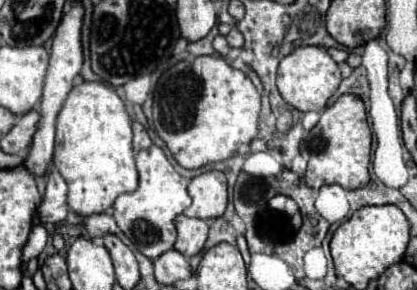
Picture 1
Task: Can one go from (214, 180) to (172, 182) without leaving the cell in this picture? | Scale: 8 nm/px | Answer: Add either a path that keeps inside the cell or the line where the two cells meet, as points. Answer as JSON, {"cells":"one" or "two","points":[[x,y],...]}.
{"cells":"two","points":[[184,212],[184,210],[186,210],[188,206],[191,206],[191,196],[190,194],[188,194],[188,190]]}

